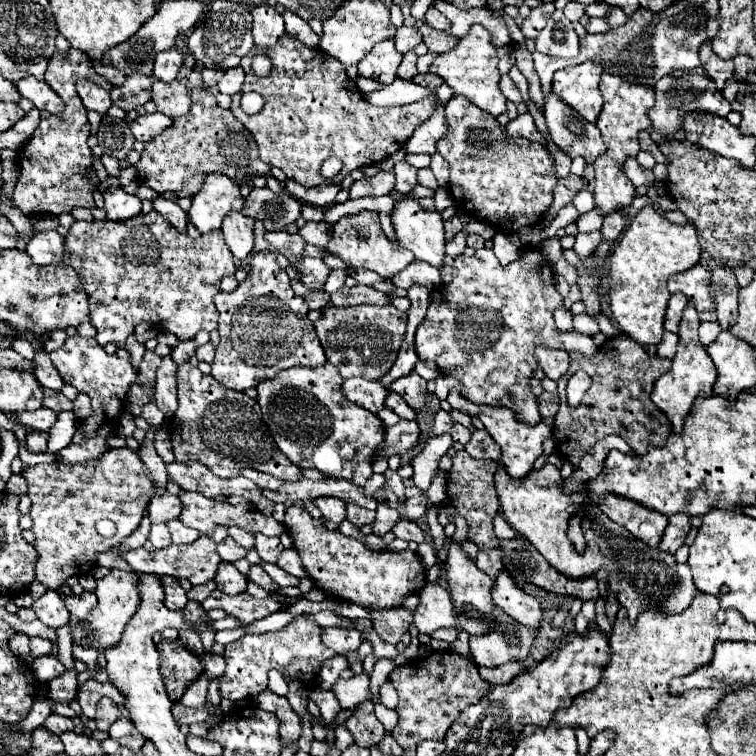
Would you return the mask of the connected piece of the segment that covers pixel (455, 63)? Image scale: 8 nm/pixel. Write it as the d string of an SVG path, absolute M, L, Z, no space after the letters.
M474 24L470 32L446 54L440 54L434 58L430 66L432 74L442 76L442 80L454 90L454 94L466 96L470 102L474 102L478 108L492 116L500 116L506 112L506 96L500 90L500 70L498 70L498 56L496 46L490 40L490 32Z

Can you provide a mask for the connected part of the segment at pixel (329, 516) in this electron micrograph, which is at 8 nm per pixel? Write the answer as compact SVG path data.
M322 496L322 498L316 498L314 504L320 508L322 512L322 518L324 520L330 520L330 522L336 522L340 524L344 520L344 510L346 510L346 504L340 502L338 498L328 498L328 496Z

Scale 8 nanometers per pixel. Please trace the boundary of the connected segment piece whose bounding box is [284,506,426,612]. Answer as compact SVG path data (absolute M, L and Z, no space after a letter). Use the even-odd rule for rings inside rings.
M290 506L286 510L284 526L294 540L294 548L302 558L306 574L314 580L314 584L326 594L348 604L358 604L370 612L396 608L408 594L418 592L426 582L424 566L412 550L372 550L352 536L328 530L300 506Z

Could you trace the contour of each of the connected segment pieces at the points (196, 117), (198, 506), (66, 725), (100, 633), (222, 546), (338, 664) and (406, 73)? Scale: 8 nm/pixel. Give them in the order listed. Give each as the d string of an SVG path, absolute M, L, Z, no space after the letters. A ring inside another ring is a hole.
M193 70L188 85L192 99L188 116L174 120L170 128L146 144L146 150L136 164L138 180L158 194L174 192L176 196L192 196L200 188L204 176L210 172L226 174L236 182L242 182L250 176L266 176L270 166L258 158L258 146L252 134L248 134L244 124L240 124L230 110L218 106L212 89L201 88L201 73Z
M188 490L180 492L180 500L182 500L180 520L202 534L210 532L216 524L242 526L250 532L264 532L266 536L280 536L282 532L286 532L282 524L278 524L274 518L264 518L250 504L230 506L228 502L206 498L200 492Z
M50 714L44 722L44 726L54 732L54 734L60 734L60 732L66 732L66 730L74 730L74 724L72 720L64 718L64 716L58 716L58 714Z
M110 568L110 574L106 574L104 578L98 580L98 586L96 586L94 594L98 596L98 606L92 610L88 620L84 620L84 622L80 622L76 618L70 620L70 624L74 628L72 636L74 636L74 642L78 642L82 646L88 646L88 642L84 640L84 634L82 634L82 626L88 624L90 628L96 630L94 642L90 646L106 650L106 648L112 648L112 646L116 646L120 642L124 626L128 624L128 620L134 616L134 612L140 606L140 576L136 572L128 572L128 570L120 570L120 568Z
M226 536L226 540L218 544L218 554L220 554L220 558L224 562L234 562L234 560L244 558L246 556L246 550L240 544L236 544L230 536Z
M334 656L330 658L328 662L324 662L324 666L320 668L320 674L318 674L318 688L320 690L330 690L334 686L334 682L340 678L340 672L348 668L348 662L344 656Z
M406 52L406 54L404 54L404 60L402 60L400 68L398 68L398 78L412 80L412 76L418 74L418 70L416 70L416 60L418 60L418 56L416 56L414 52Z

